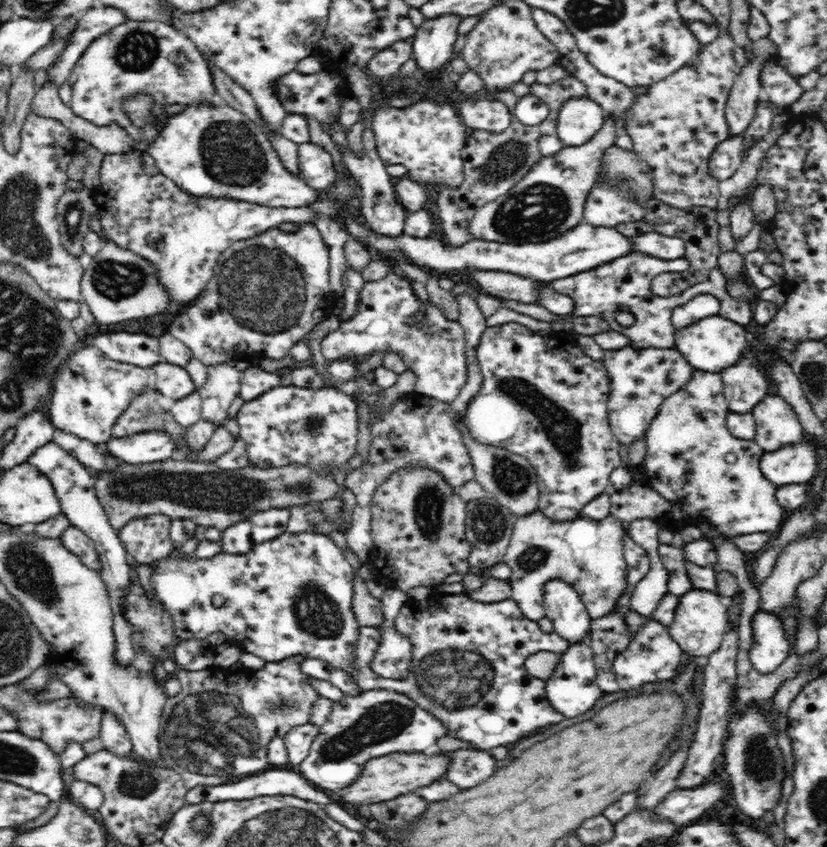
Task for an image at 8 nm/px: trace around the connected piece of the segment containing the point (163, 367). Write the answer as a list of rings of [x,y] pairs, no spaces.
[[[161,362],[154,366],[156,390],[174,401],[181,400],[197,391],[193,378],[181,365]]]

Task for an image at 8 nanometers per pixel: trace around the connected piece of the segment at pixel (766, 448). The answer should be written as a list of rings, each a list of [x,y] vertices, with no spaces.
[[[768,393],[751,414],[757,425],[754,441],[765,453],[777,451],[786,444],[801,443],[806,438],[796,411],[779,395]]]

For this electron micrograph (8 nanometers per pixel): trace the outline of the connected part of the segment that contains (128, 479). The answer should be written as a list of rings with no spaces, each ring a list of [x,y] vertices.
[[[173,457],[158,462],[140,464],[122,463],[111,471],[99,473],[95,479],[95,492],[105,509],[106,517],[114,530],[120,531],[124,525],[138,517],[163,514],[170,520],[190,519],[197,525],[212,526],[215,533],[222,532],[235,522],[270,508],[290,508],[298,504],[322,503],[339,498],[343,494],[341,486],[326,476],[312,474],[304,466],[286,466],[278,468],[258,468],[254,464],[236,470],[220,469],[216,463],[188,461],[188,458]]]

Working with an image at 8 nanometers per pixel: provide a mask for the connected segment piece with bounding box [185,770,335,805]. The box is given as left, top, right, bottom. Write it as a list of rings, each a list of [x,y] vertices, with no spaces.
[[[270,770],[270,772],[262,772],[258,776],[248,776],[240,782],[228,781],[226,783],[204,786],[202,784],[192,786],[187,790],[185,796],[185,802],[188,804],[196,804],[199,801],[214,801],[222,802],[225,800],[250,800],[256,796],[276,796],[282,795],[286,796],[292,794],[298,798],[309,800],[312,802],[318,802],[318,804],[328,804],[334,803],[332,800],[335,800],[335,797],[328,798],[324,792],[312,788],[311,784],[308,784],[302,776],[294,774],[294,772],[288,772],[288,770]]]

